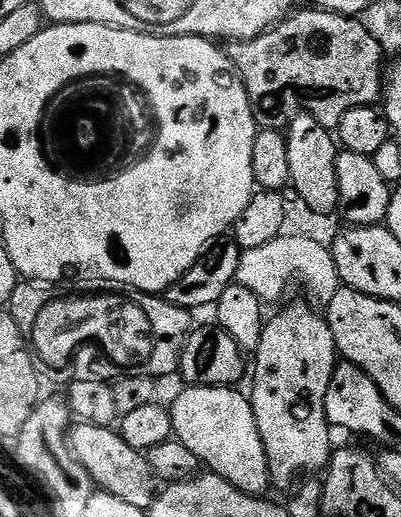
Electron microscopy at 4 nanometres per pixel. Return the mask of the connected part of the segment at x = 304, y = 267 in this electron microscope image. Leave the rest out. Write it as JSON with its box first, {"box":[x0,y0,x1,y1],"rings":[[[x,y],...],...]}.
{"box":[236,235,343,304],"rings":[[[301,235],[279,237],[271,240],[271,244],[244,251],[239,260],[236,285],[251,288],[251,292],[255,292],[255,296],[259,296],[262,303],[280,303],[280,298],[284,296],[285,289],[292,284],[293,278],[302,278],[306,288],[321,301],[321,304],[327,304],[331,296],[335,296],[335,292],[343,286],[332,249]]]}

